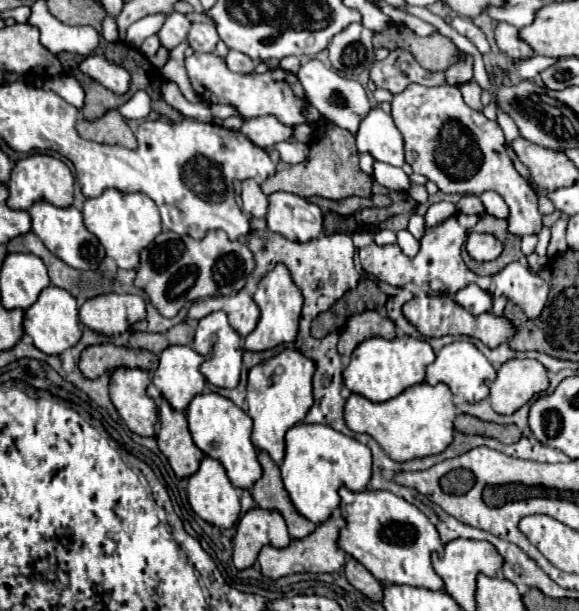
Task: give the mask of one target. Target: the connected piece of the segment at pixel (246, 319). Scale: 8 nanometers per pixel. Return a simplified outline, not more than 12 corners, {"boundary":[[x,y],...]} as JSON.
{"boundary":[[246,290],[236,296],[200,300],[188,318],[200,320],[216,310],[226,312],[230,326],[242,338],[260,318]]}

